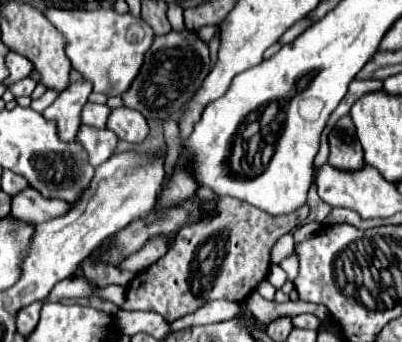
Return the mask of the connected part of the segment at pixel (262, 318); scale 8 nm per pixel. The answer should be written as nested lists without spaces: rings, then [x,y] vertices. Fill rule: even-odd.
[[[252,293],[246,301],[246,309],[256,317],[258,323],[262,325],[270,325],[272,321],[280,319],[280,317],[294,317],[300,313],[314,313],[318,319],[326,319],[328,317],[328,309],[314,305],[314,303],[306,303],[306,301],[286,301],[286,303],[276,303],[276,301],[266,301],[264,297],[260,297],[258,293]]]

